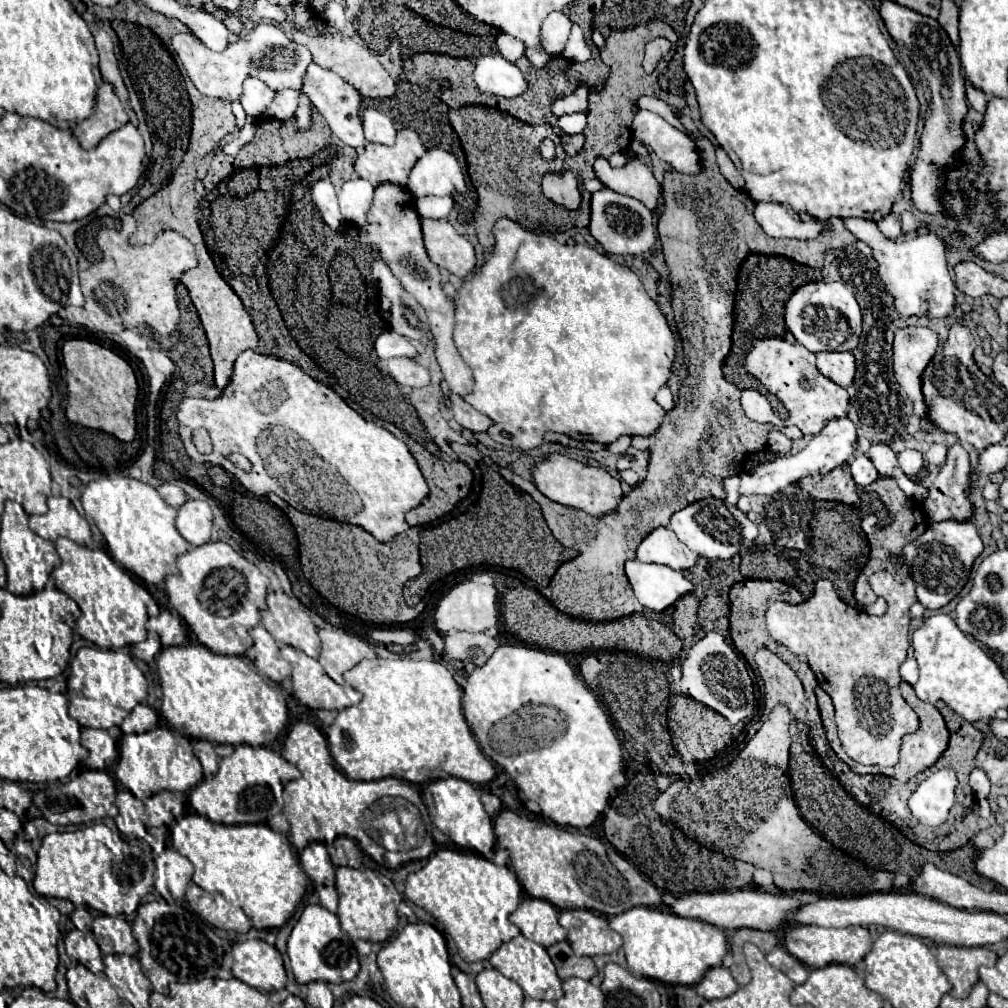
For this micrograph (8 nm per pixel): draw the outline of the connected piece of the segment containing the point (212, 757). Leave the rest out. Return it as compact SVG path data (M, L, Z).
M192 740L192 746L194 746L196 758L200 760L200 764L204 768L204 776L212 778L218 772L218 760L220 760L216 756L216 752L214 752L212 742L208 742L208 740Z

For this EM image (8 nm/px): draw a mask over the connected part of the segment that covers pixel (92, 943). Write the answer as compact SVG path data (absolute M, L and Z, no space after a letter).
M73 929L72 932L66 934L64 944L68 956L78 960L80 964L84 964L94 974L104 970L102 954L100 954L100 948L98 948L92 932L80 932L78 929Z

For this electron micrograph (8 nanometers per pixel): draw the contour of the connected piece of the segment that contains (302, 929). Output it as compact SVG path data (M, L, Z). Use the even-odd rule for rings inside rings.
M310 904L304 908L298 924L288 938L288 958L298 984L308 984L314 980L340 984L352 980L360 970L356 948L348 934L340 928L338 916L318 904Z

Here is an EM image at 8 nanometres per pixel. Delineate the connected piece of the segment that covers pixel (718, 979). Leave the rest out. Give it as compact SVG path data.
M710 968L706 976L696 984L696 992L700 992L700 996L704 996L706 1000L726 998L736 990L738 990L738 984L732 978L730 970L726 968Z

